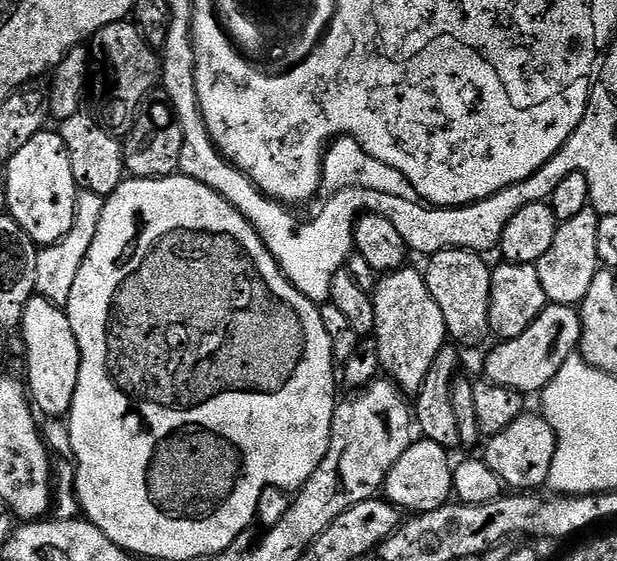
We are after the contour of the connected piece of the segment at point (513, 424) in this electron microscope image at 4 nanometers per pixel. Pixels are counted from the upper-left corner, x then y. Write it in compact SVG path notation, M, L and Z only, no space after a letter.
M525 413L510 421L510 425L502 429L502 433L491 436L483 447L484 463L490 465L494 473L498 473L500 482L505 488L516 493L532 493L543 488L550 477L556 452L556 434L543 414Z

